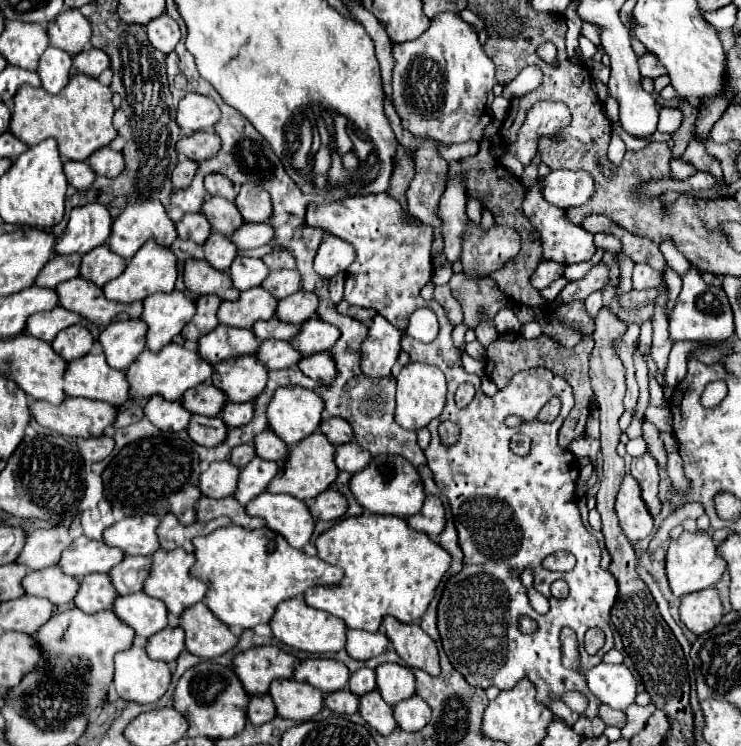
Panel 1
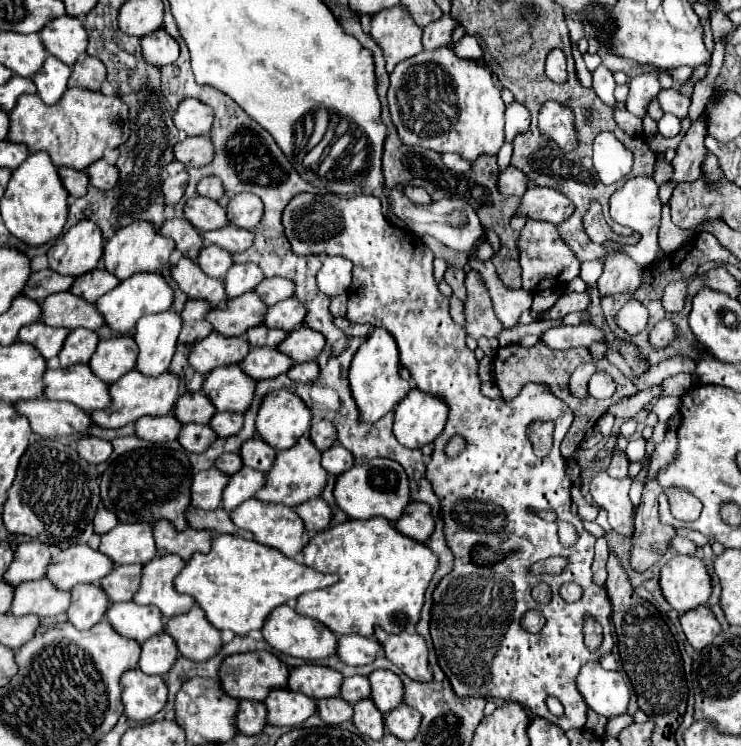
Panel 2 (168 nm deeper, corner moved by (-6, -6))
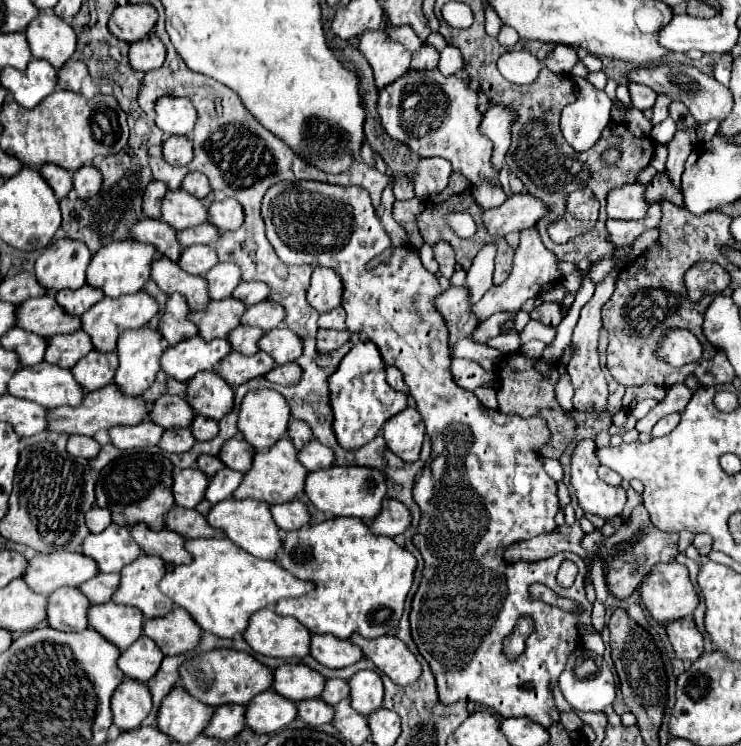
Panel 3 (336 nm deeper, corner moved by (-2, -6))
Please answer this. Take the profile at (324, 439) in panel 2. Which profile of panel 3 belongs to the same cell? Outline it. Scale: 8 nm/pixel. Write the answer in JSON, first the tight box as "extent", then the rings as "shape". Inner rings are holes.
{"extent":[287,419,313,449],"shape":[[[293,419],[293,421],[289,423],[289,427],[287,427],[287,435],[289,435],[289,439],[293,441],[293,445],[295,445],[297,449],[301,449],[307,441],[313,439],[311,429],[307,427],[307,423],[303,423],[303,421],[299,421],[299,419]]]}

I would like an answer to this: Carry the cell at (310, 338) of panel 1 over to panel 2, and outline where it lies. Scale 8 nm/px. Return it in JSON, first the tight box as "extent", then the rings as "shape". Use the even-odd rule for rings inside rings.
{"extent":[279,325,323,363],"shape":[[[301,325],[289,333],[289,337],[279,345],[279,351],[295,363],[315,361],[315,355],[323,351],[323,335],[319,335],[319,331],[311,331],[307,325]]]}

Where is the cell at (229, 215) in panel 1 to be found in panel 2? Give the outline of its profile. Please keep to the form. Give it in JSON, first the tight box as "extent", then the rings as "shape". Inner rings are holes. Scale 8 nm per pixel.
{"extent":[185,197,227,231],"shape":[[[193,197],[185,203],[185,217],[199,229],[199,231],[215,231],[221,229],[227,223],[225,207],[221,207],[217,201],[207,197]]]}

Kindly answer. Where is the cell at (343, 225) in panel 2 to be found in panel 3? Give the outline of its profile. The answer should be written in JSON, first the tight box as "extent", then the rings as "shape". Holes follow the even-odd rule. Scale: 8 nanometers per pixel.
{"extent":[261,181,593,727],"shape":[[[281,181],[281,183],[275,183],[267,189],[267,195],[263,197],[263,203],[261,203],[261,215],[263,215],[263,223],[265,223],[265,233],[267,233],[267,239],[271,241],[277,257],[287,263],[287,265],[297,265],[297,261],[311,261],[311,255],[315,257],[317,265],[323,265],[323,267],[329,267],[333,269],[341,279],[343,279],[343,309],[347,313],[347,327],[349,331],[353,333],[365,333],[369,337],[369,341],[373,341],[377,345],[377,349],[381,351],[381,357],[387,365],[395,365],[401,373],[403,373],[403,379],[405,379],[405,385],[409,389],[409,395],[413,397],[423,421],[425,421],[425,427],[427,431],[439,431],[437,437],[433,437],[433,451],[431,451],[431,457],[427,461],[427,469],[425,473],[417,479],[415,487],[413,487],[413,499],[415,503],[419,505],[421,509],[421,521],[419,521],[419,527],[417,527],[417,533],[413,535],[413,545],[419,549],[419,553],[423,555],[423,561],[425,561],[425,569],[423,569],[423,579],[421,579],[421,585],[413,597],[413,603],[411,603],[411,615],[409,615],[409,625],[411,625],[411,637],[419,649],[419,653],[423,655],[423,659],[429,663],[433,675],[435,675],[435,681],[437,681],[437,695],[439,695],[439,701],[443,705],[453,705],[455,701],[475,701],[477,705],[485,705],[487,709],[491,709],[493,713],[501,715],[503,719],[505,717],[527,717],[531,719],[533,723],[539,723],[543,727],[549,727],[551,723],[559,721],[559,711],[555,709],[553,705],[553,697],[551,697],[551,691],[549,691],[549,681],[551,679],[557,679],[567,663],[567,657],[579,647],[579,629],[575,627],[575,623],[579,619],[585,619],[585,625],[589,631],[593,631],[591,627],[591,603],[585,599],[585,573],[587,573],[587,565],[585,561],[581,561],[575,553],[557,553],[549,559],[543,559],[539,563],[527,563],[527,561],[517,561],[517,563],[505,563],[503,561],[503,551],[513,545],[513,543],[519,543],[519,541],[527,541],[535,535],[541,535],[541,533],[549,533],[555,529],[555,507],[559,507],[559,501],[557,501],[557,483],[545,473],[541,461],[539,461],[539,447],[543,447],[543,443],[547,443],[549,439],[549,431],[547,431],[547,425],[541,417],[529,417],[529,419],[521,419],[517,415],[503,415],[499,411],[489,411],[485,409],[477,397],[473,393],[467,393],[465,389],[457,387],[453,383],[453,375],[449,371],[451,367],[451,351],[449,351],[449,343],[447,343],[447,327],[445,327],[445,321],[443,317],[437,313],[433,301],[435,297],[441,293],[441,287],[439,287],[439,281],[433,273],[429,273],[421,259],[419,259],[419,253],[415,249],[409,249],[407,245],[403,247],[393,247],[391,245],[391,239],[387,235],[387,231],[383,229],[379,217],[375,215],[375,209],[371,205],[371,197],[365,189],[361,187],[355,187],[355,185],[349,185],[349,187],[341,187],[341,185],[331,185],[331,183],[321,183],[321,181]],[[387,249],[391,249],[391,253],[385,257],[385,259],[379,259],[381,253],[385,253]],[[515,477],[529,477],[529,479],[519,479],[515,483]],[[565,561],[573,561],[577,567],[579,567],[579,573],[577,573],[577,579],[575,583],[569,587],[569,589],[563,589],[557,585],[557,571]],[[533,583],[541,583],[541,585],[547,585],[551,591],[555,591],[557,595],[561,597],[567,597],[571,601],[575,601],[581,611],[579,613],[569,613],[569,611],[561,611],[559,607],[553,607],[553,605],[547,605],[543,601],[535,601],[531,599],[529,595],[529,587]],[[519,617],[533,617],[533,633],[529,635],[527,639],[527,647],[525,647],[525,653],[509,663],[507,657],[503,655],[503,637],[513,633],[513,627],[515,627],[515,621]]]}

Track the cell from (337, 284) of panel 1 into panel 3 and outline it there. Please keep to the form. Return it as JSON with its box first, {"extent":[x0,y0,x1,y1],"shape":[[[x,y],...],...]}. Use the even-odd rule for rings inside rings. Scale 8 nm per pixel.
{"extent":[319,305,347,331],"shape":[[[339,305],[337,309],[329,311],[329,313],[323,313],[319,317],[319,327],[321,329],[335,329],[335,331],[347,331],[347,325],[345,325],[345,315],[343,315],[343,307]]]}

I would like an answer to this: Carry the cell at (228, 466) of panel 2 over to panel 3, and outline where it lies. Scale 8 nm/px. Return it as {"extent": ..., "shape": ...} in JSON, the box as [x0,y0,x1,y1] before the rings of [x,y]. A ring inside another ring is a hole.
{"extent":[197,455,223,475],"shape":[[[201,455],[201,459],[197,461],[197,467],[205,473],[205,475],[215,475],[215,471],[223,469],[223,463],[217,457],[209,457],[209,455]]]}

